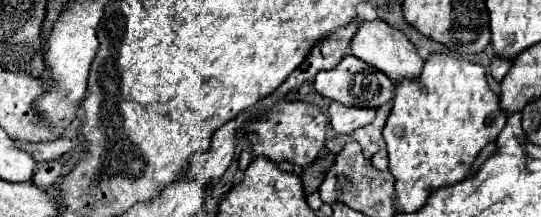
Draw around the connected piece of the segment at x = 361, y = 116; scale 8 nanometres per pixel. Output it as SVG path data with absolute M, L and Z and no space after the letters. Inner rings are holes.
M337 101L329 103L329 117L335 133L351 135L355 129L369 125L375 119L375 109L361 109L361 107L347 107Z

